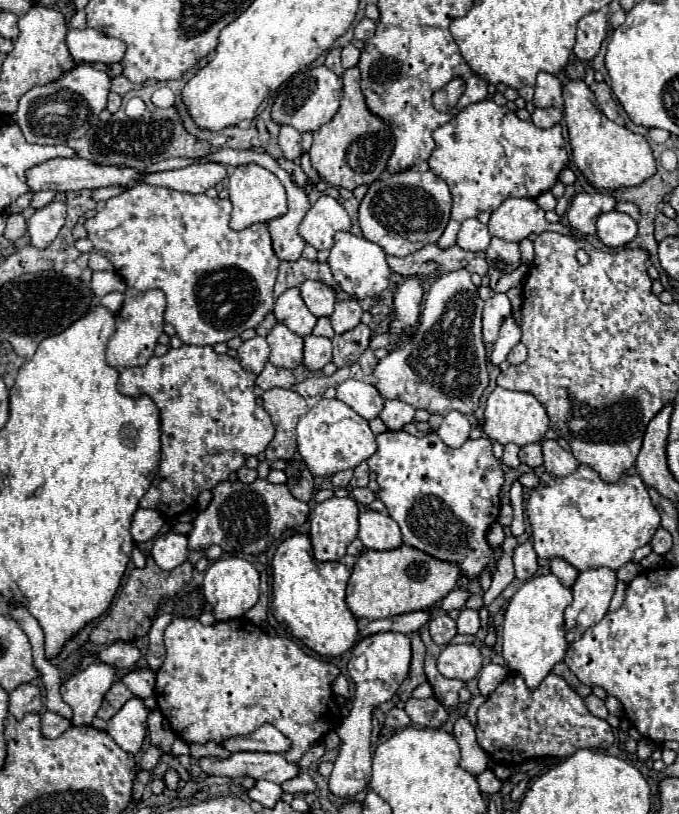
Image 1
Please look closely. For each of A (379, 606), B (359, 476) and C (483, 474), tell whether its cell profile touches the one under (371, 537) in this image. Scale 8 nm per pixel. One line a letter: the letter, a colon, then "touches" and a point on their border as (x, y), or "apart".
A: touches (383, 550)
B: apart
C: touches (396, 524)

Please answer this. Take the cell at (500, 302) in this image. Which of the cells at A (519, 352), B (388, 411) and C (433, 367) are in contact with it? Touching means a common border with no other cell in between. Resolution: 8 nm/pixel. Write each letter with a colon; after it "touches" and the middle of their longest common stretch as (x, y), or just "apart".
A: apart
B: apart
C: touches (481, 324)

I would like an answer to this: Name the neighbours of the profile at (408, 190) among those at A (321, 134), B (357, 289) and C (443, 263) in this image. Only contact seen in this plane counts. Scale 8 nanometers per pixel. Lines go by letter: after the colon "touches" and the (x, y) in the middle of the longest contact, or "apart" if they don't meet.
A: touches (377, 178)
B: touches (375, 243)
C: touches (411, 252)

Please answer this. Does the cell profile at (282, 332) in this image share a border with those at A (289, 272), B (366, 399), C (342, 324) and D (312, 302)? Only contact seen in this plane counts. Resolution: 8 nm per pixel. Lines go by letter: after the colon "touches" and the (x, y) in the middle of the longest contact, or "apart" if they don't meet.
A: apart
B: apart
C: apart
D: apart

